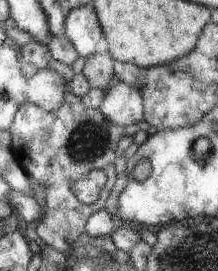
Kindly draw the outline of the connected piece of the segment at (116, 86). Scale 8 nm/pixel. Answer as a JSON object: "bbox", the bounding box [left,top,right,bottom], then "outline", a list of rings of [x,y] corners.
{"bbox":[98,80,142,127],"outline":[[[116,80],[98,106],[101,116],[113,126],[125,127],[142,120],[142,100],[137,88]]]}

